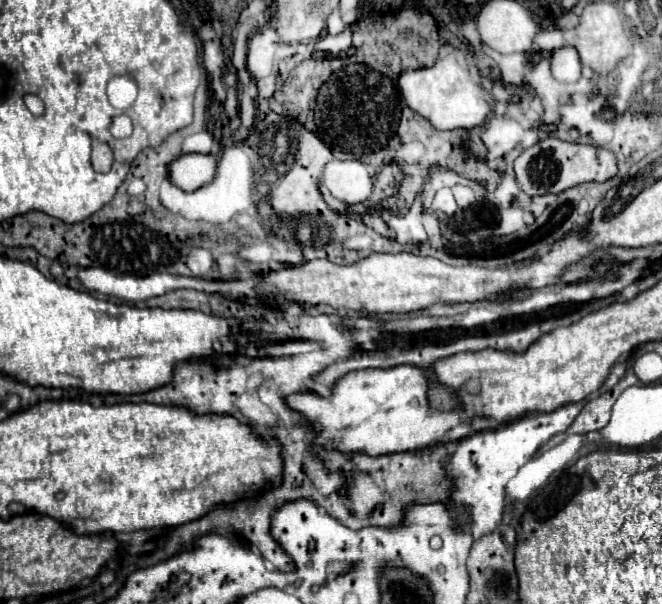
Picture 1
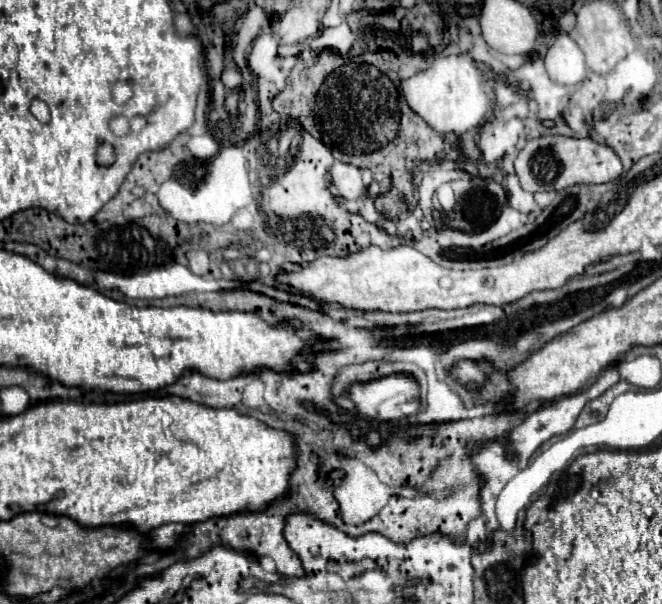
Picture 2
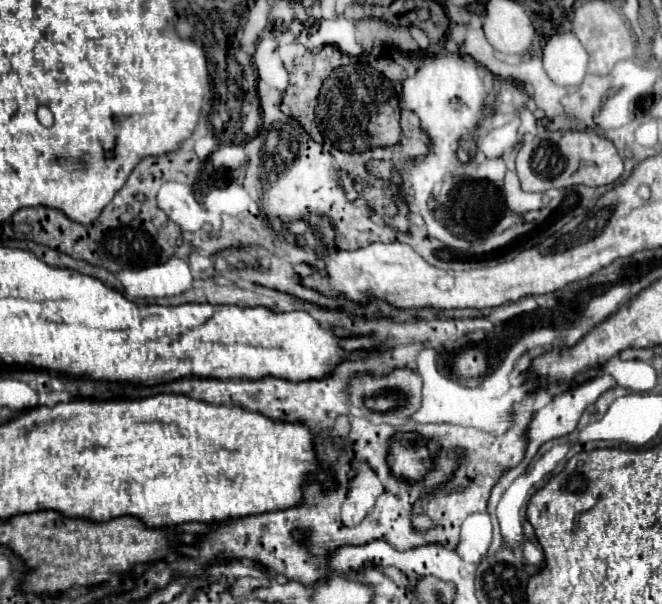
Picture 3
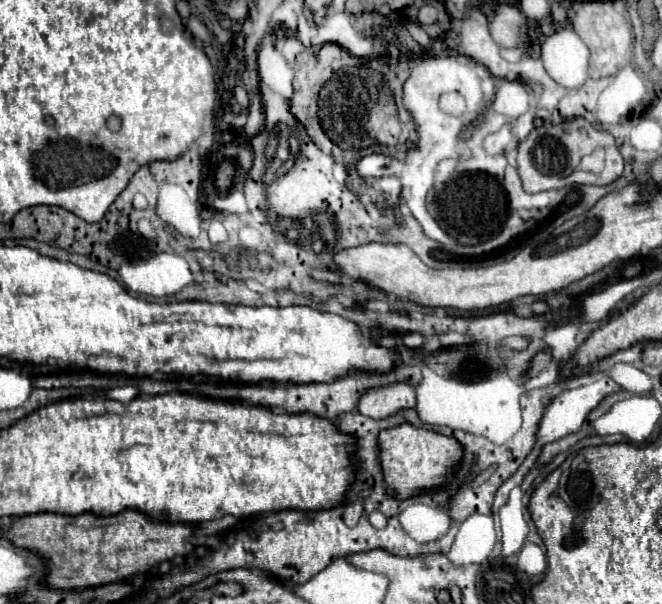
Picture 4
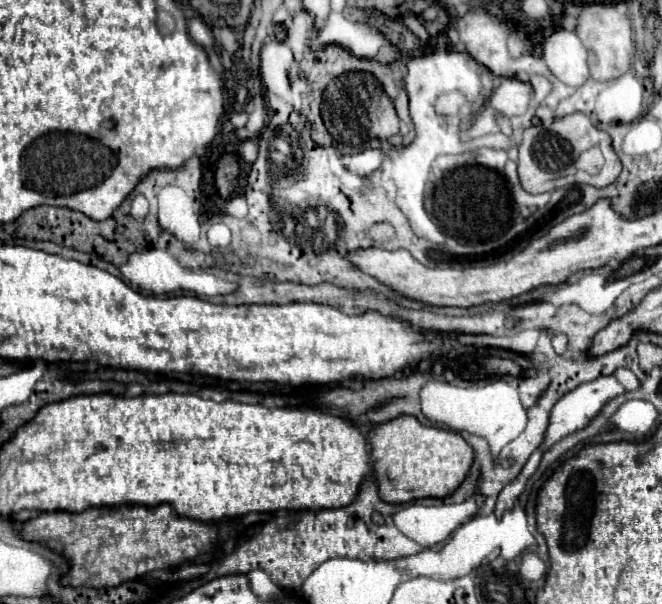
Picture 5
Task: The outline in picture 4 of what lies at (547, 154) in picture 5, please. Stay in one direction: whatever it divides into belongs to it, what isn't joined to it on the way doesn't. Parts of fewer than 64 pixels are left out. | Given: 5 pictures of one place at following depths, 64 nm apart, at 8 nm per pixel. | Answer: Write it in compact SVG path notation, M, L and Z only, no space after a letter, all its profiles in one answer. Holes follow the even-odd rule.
M576 118L574 122L566 122L560 126L542 126L536 128L518 148L518 174L524 184L524 190L530 194L562 188L568 184L592 184L592 186L606 186L612 184L624 168L624 160L614 144L614 138L608 132L596 130L588 120ZM596 148L604 150L604 168L600 174L578 170L578 164L584 156L590 156Z

